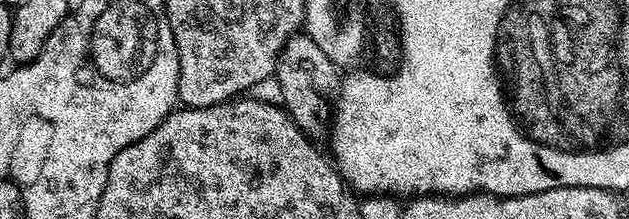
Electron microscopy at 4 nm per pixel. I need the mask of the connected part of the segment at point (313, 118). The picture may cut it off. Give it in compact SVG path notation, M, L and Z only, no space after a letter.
M302 31L287 39L278 56L274 76L280 83L281 108L289 113L299 131L311 139L318 139L321 133L323 136L327 132L332 116L332 98L340 85L340 77L334 73L337 73L336 66Z

